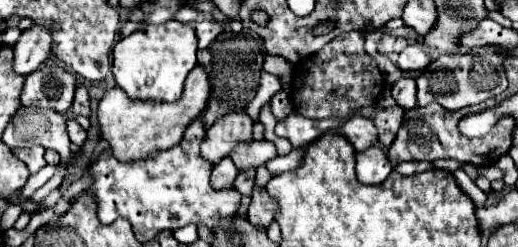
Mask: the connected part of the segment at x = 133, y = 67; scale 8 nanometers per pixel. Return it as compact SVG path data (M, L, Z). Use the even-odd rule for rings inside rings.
M169 20L159 26L145 26L127 38L121 38L113 48L113 76L119 88L127 92L131 100L151 100L151 102L173 102L181 96L183 80L197 64L197 36L189 24Z

